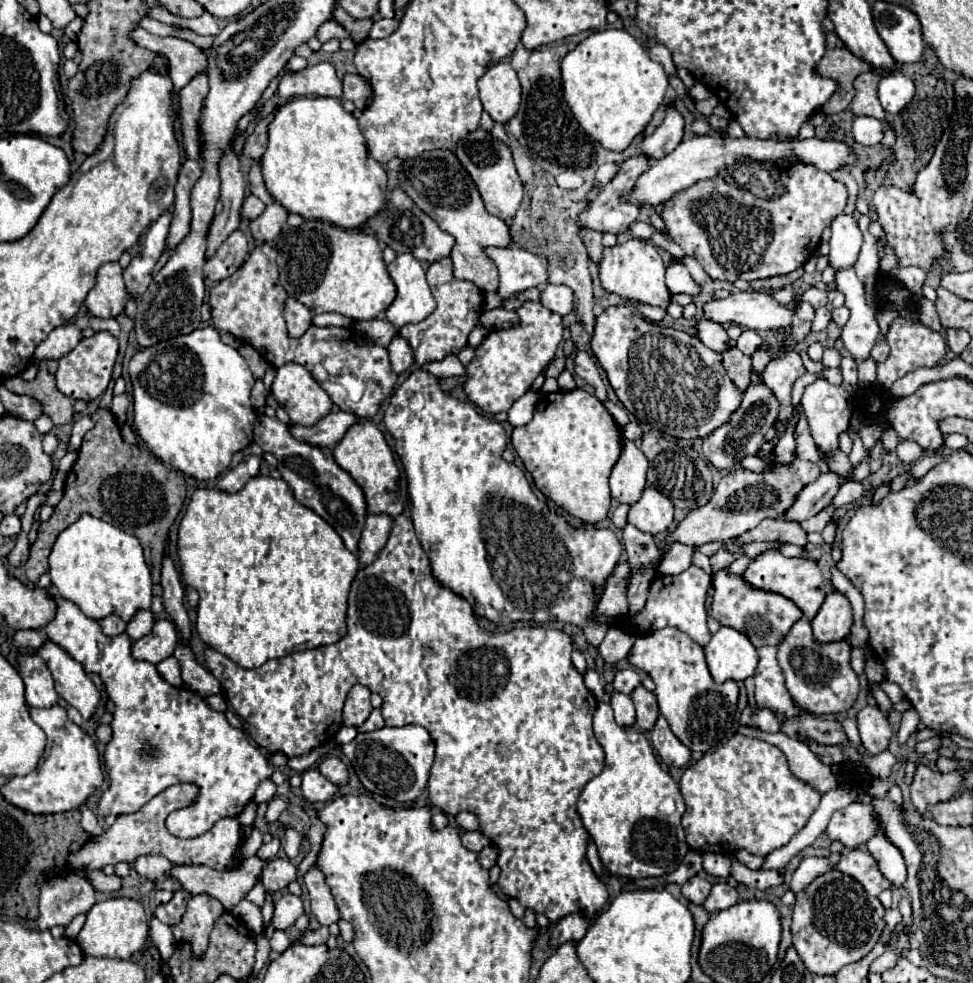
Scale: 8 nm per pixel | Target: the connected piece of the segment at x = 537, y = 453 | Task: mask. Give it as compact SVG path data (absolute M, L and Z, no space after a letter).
M585 389L541 393L533 419L513 429L511 443L547 499L583 523L599 523L607 517L609 475L621 453L621 431L595 395Z

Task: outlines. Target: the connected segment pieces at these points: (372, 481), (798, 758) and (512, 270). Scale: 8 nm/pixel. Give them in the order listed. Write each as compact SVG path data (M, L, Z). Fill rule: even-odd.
M359 421L351 425L349 431L343 435L343 439L335 445L333 457L337 465L343 471L347 471L353 477L353 481L363 489L367 513L387 513L393 519L403 511L403 501L399 497L399 487L397 487L401 473L393 459L393 451L389 449L377 425L373 425L371 421Z
M745 725L739 727L739 733L747 735L747 737L761 737L761 739L765 739L765 741L781 747L785 751L785 755L789 757L789 765L791 765L793 773L801 781L811 783L819 793L829 791L831 787L835 787L835 777L833 777L829 765L821 763L813 755L813 751L805 743L801 743L799 739L791 739L791 737L783 735L781 731L777 735L769 735L769 733L763 733L759 729L745 727Z
M511 243L509 247L485 247L485 253L487 253L489 259L493 259L493 263L499 269L499 275L501 275L499 285L501 287L497 289L497 293L501 293L503 299L513 299L525 289L547 283L547 263L545 263L545 259L541 259L541 257L529 253L529 251L519 249L515 243Z

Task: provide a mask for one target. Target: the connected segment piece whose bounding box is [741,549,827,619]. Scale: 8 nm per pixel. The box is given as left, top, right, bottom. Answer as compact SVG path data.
M767 549L761 555L753 557L747 565L747 569L741 575L753 589L763 589L763 591L773 591L779 593L787 599L791 599L807 619L813 619L825 599L825 585L821 571L817 563L811 563L807 559L797 559L797 557L785 557L777 549Z

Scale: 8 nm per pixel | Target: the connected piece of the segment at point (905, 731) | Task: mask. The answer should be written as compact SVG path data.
M913 707L907 709L907 711L902 714L901 727L898 732L899 743L905 743L907 737L917 731L919 721L921 721L921 719L919 719L919 713L917 713Z

